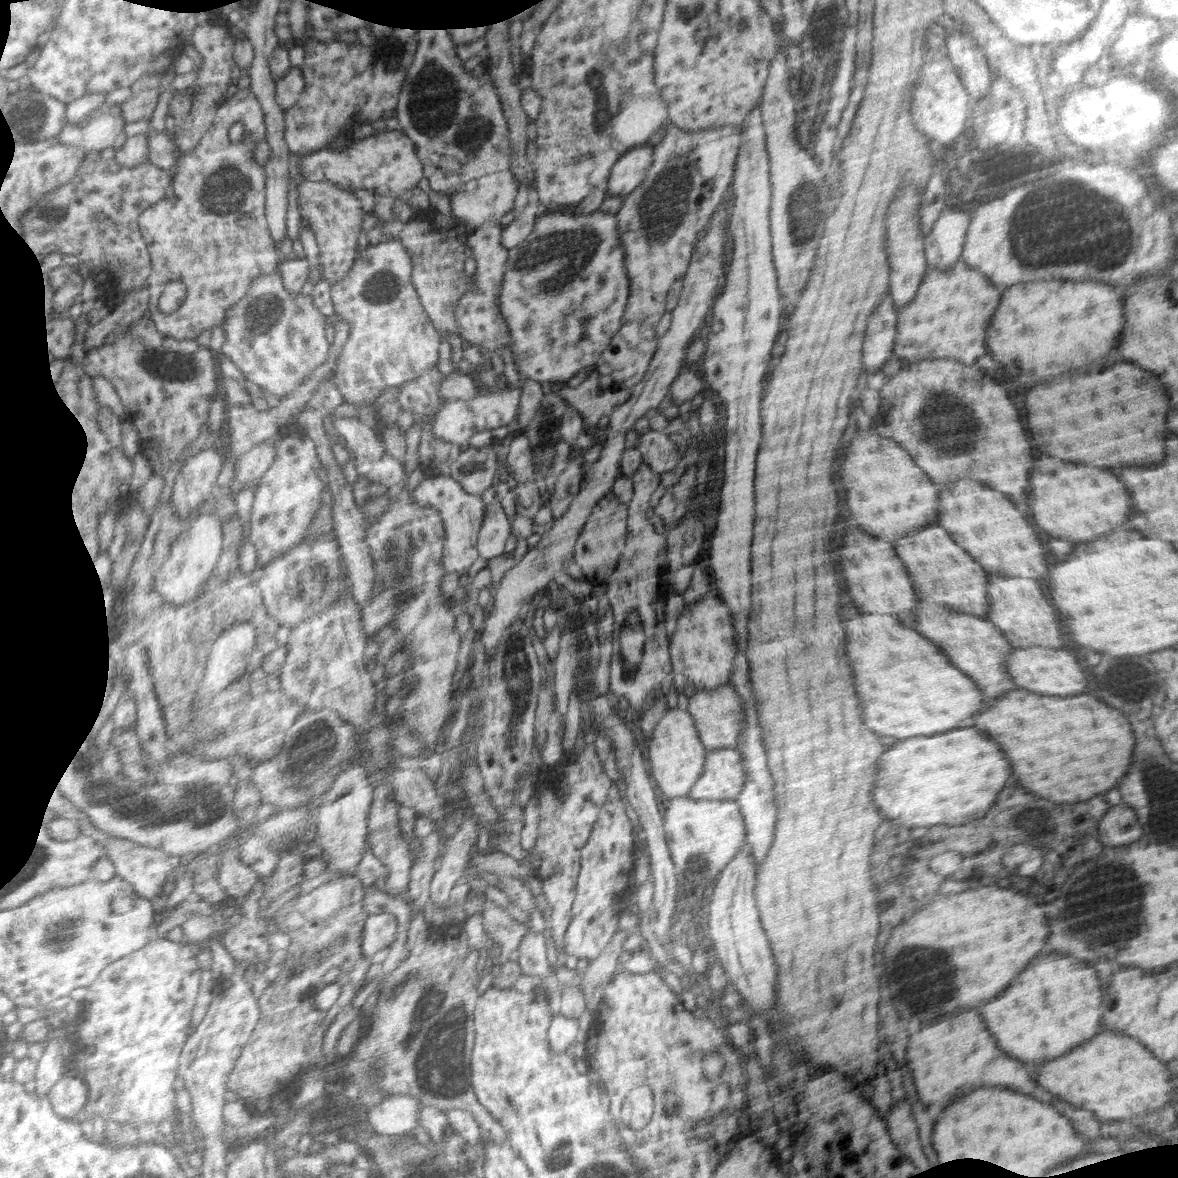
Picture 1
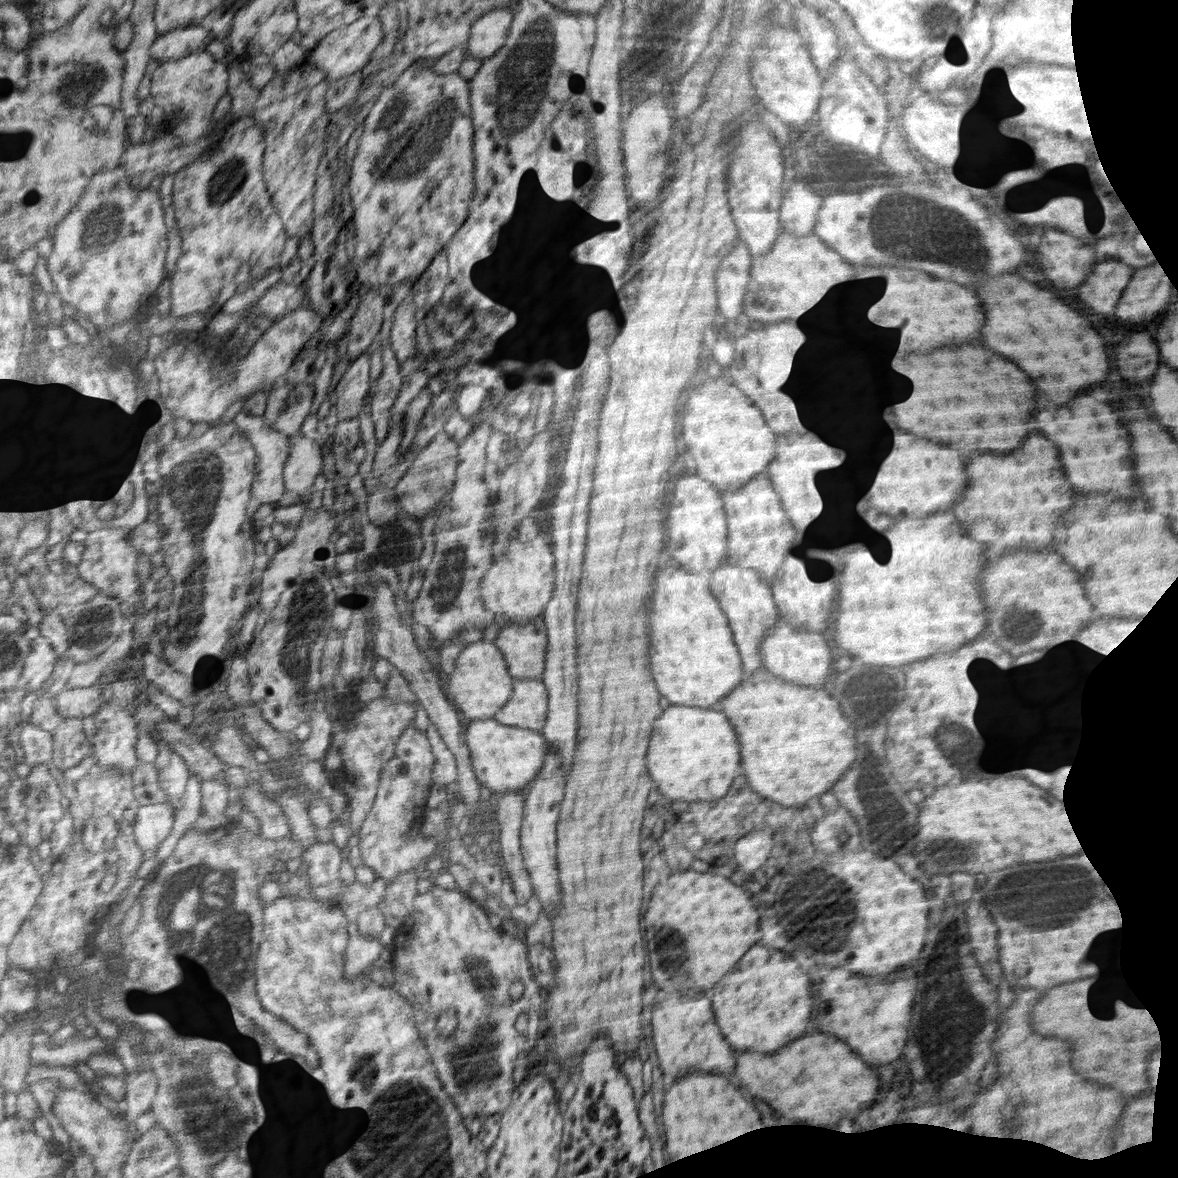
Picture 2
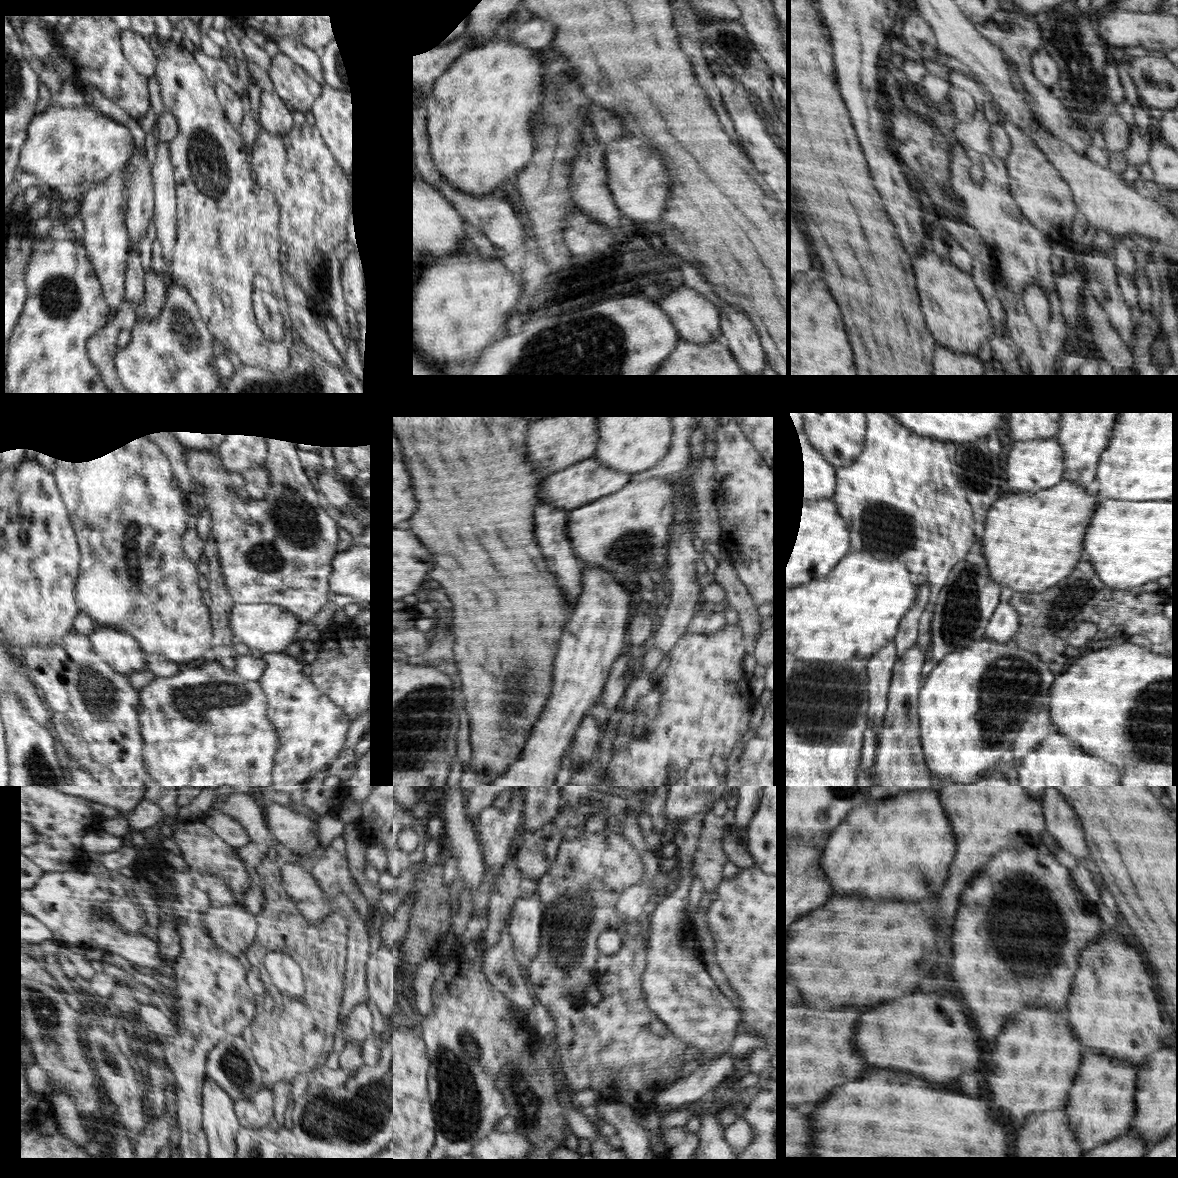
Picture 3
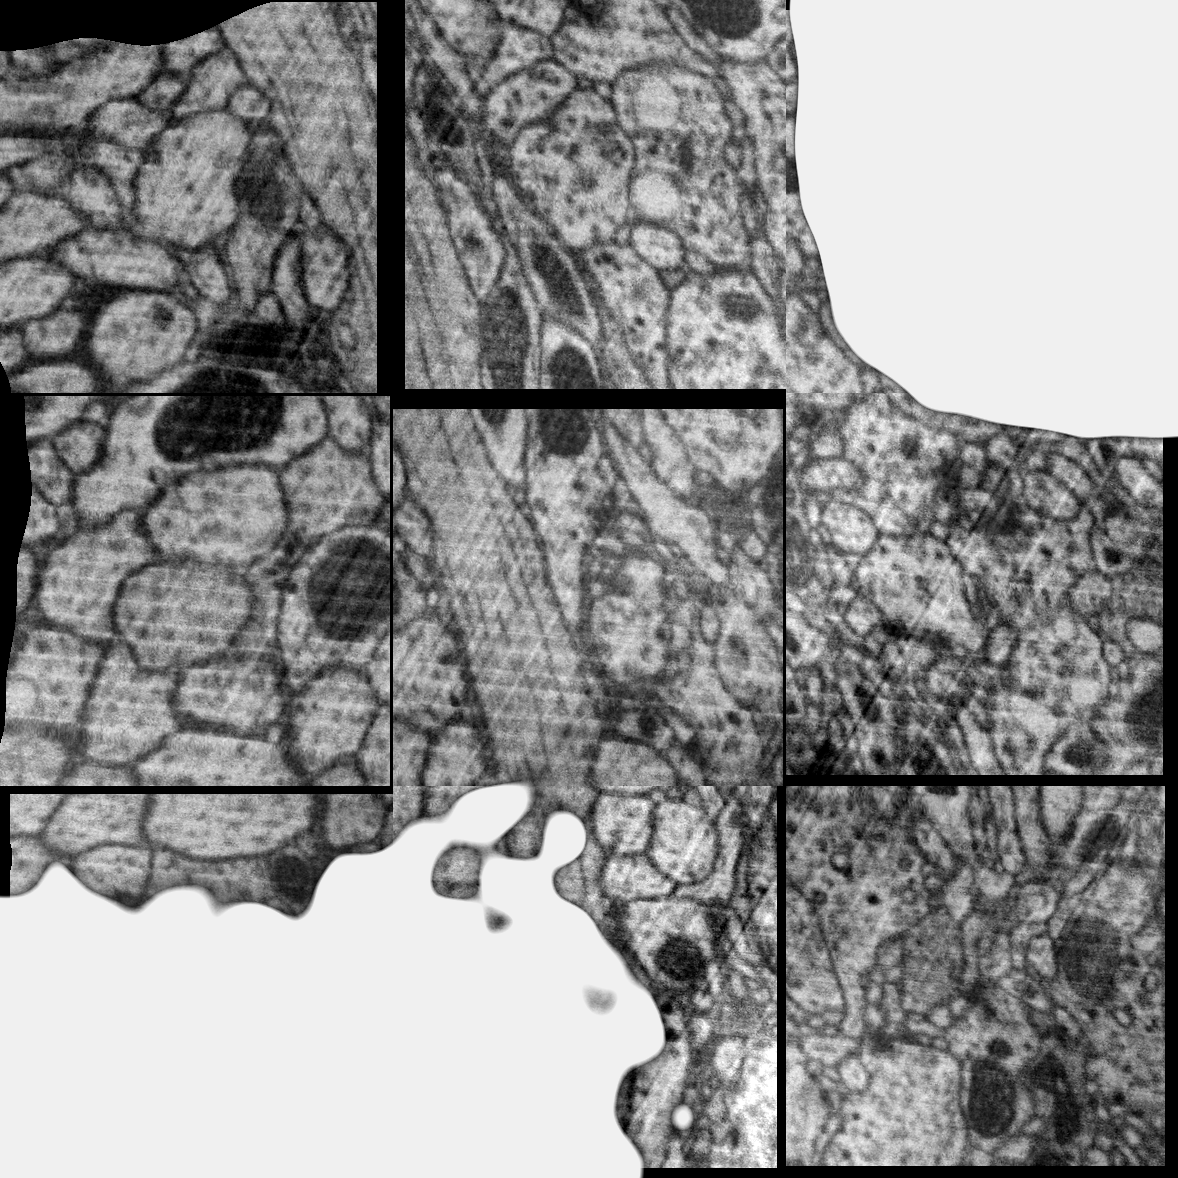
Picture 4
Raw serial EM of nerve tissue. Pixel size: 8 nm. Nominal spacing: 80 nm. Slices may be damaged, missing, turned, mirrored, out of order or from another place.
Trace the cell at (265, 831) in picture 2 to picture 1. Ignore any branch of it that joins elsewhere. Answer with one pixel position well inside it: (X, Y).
(497, 924)

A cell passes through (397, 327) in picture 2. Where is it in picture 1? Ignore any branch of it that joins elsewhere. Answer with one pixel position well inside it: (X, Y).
(570, 428)

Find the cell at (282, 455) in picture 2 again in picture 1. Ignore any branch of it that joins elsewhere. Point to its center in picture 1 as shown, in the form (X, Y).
(461, 513)

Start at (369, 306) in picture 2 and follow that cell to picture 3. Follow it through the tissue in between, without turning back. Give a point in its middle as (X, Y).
(313, 736)

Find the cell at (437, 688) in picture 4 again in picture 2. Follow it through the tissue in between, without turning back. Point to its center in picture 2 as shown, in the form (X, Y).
(724, 433)

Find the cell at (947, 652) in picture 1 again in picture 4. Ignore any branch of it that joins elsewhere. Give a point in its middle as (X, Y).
(395, 807)

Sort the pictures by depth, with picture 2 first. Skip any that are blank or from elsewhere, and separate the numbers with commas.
2, 1, 3, 4

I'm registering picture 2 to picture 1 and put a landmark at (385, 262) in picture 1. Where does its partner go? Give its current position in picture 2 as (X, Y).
(240, 142)

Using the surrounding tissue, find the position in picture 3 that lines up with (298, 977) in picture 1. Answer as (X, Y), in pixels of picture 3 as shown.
(605, 954)

